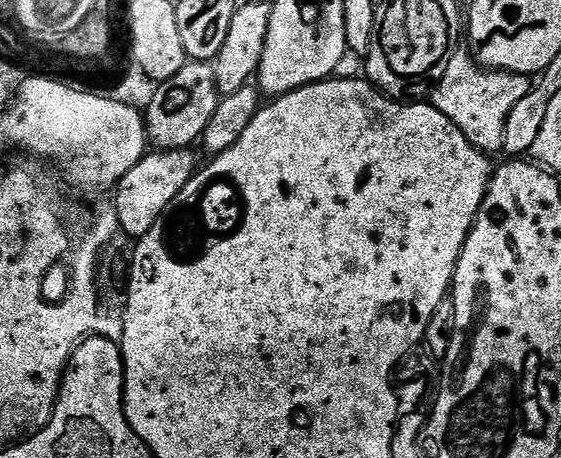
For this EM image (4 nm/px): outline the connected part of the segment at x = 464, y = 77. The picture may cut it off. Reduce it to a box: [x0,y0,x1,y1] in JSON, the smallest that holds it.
[431,51,531,154]

